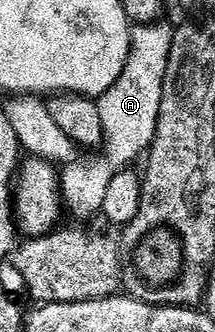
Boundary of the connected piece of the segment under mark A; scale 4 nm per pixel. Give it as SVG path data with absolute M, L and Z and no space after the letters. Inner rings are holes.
M165 22L143 24L132 29L127 66L123 66L119 82L115 82L115 86L111 86L111 90L104 92L97 100L99 118L103 118L105 153L85 161L78 158L64 165L59 172L62 197L77 219L100 217L103 197L107 194L107 186L111 186L111 178L133 166L140 156L142 159L153 145L172 41L170 25L165 25Z

